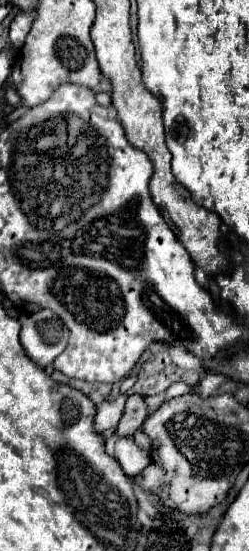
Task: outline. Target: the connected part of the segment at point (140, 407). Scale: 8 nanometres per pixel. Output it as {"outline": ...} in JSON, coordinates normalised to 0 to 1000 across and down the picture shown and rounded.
{"outline":[[[522,717],[506,728],[506,742],[498,742],[498,757],[474,768],[466,786],[490,789],[530,789],[594,757],[594,739],[570,717]]]}

